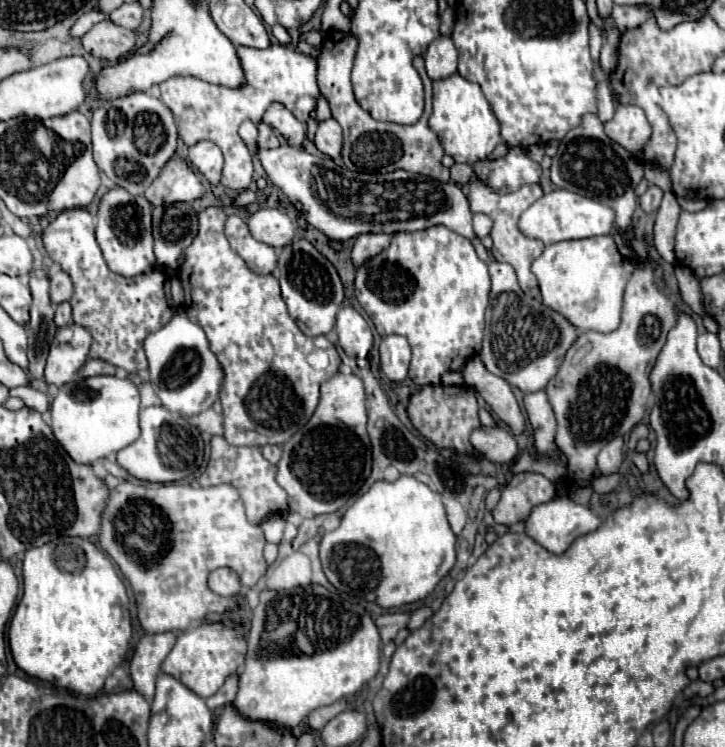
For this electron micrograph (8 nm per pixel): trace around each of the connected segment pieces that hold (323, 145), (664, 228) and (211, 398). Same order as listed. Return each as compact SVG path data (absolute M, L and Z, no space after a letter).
M329 118L329 120L323 120L319 124L319 130L313 138L315 146L327 154L329 158L339 158L341 156L341 144L343 144L343 136L341 136L341 126L337 120Z
M667 192L663 196L661 208L657 210L653 238L655 238L655 248L657 248L659 256L669 264L677 262L675 250L673 250L673 238L675 238L675 226L677 226L679 214L681 214L681 210L679 210L679 204L675 200L675 194Z
M179 310L169 324L147 336L145 354L149 360L153 390L157 392L161 404L167 410L191 418L211 408L213 402L219 398L219 390L223 384L223 368L217 356L209 350L205 332L201 330L201 326L193 324L187 318L185 310Z

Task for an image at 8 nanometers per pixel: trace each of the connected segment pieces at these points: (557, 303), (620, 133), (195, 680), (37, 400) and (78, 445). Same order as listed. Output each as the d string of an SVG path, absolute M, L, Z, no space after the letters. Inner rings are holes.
M611 234L549 244L531 266L531 272L539 280L545 306L559 310L577 330L599 332L611 332L619 326L623 290L633 270L633 258L629 256L627 262L621 256Z
M617 104L613 120L605 124L605 132L627 152L641 156L651 138L651 124L647 122L643 110L635 106Z
M203 624L203 630L193 628L187 632L181 632L177 636L177 642L169 656L165 658L161 670L165 674L171 674L177 678L181 684L185 684L191 692L195 692L201 698L213 696L225 682L225 678L235 672L245 656L247 642L245 642L245 632L237 628L227 628L225 624ZM203 632L203 634L201 634Z
M28 386L11 389L10 396L21 397L25 405L34 410L38 410L38 408L48 408L50 404L45 393Z
M75 378L61 386L53 398L51 428L57 442L75 462L93 464L139 438L139 402L139 390L129 378Z

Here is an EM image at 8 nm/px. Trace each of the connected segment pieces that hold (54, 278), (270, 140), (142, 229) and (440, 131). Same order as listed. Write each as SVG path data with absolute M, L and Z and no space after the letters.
M55 270L55 272L51 272L49 278L51 278L51 300L53 300L53 304L65 302L73 296L73 282L71 282L67 272Z
M259 124L259 148L279 148L279 140L277 140L277 136L273 134L273 130L271 130L271 126L267 126L267 124Z
M115 186L109 192L105 192L97 208L95 234L111 272L121 276L137 276L155 268L157 258L153 254L151 204L145 196L133 196L121 186Z
M457 72L449 78L433 80L433 112L429 118L429 128L437 134L443 150L455 162L473 164L487 158L493 148L501 142L499 122L485 100L481 86L459 76Z

